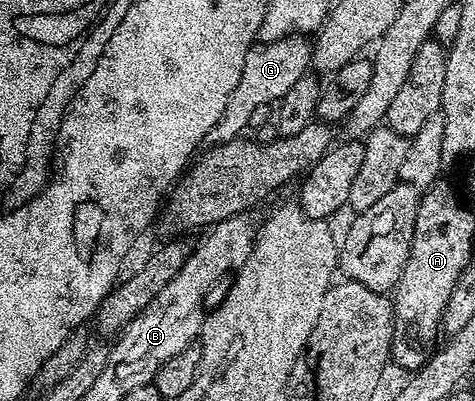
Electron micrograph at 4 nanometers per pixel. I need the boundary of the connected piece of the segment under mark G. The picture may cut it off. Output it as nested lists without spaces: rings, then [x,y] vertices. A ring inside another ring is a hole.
[[[304,35],[283,37],[277,41],[265,41],[253,45],[246,55],[246,63],[242,67],[242,79],[238,79],[238,87],[234,87],[234,95],[230,95],[230,103],[226,103],[226,111],[222,119],[214,127],[210,127],[207,144],[221,145],[241,136],[248,125],[248,120],[259,111],[263,105],[279,102],[281,97],[302,79],[312,65],[313,42]]]

